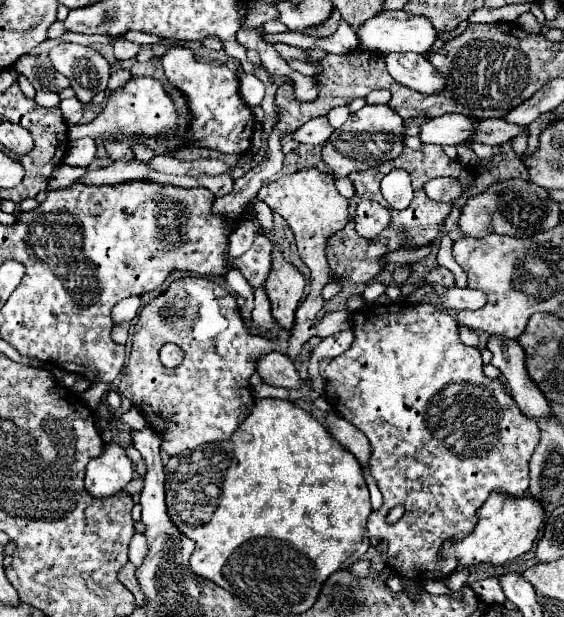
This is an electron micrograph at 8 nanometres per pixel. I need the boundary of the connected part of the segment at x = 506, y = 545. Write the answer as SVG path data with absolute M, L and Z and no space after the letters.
M492 492L492 496L484 502L480 508L480 522L476 524L474 532L466 536L462 542L456 544L444 544L442 556L456 556L460 560L460 566L470 568L470 566L482 566L482 564L506 564L508 560L518 558L520 554L526 554L536 536L538 528L544 520L544 508L540 502L536 502L530 496L508 496L502 492Z

